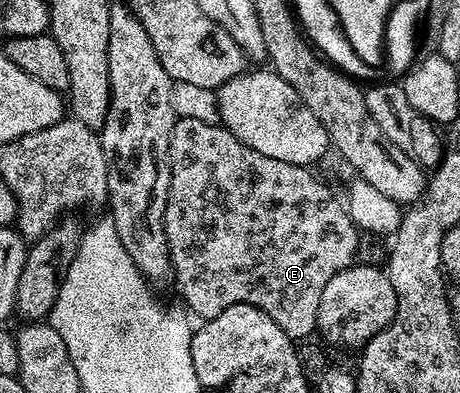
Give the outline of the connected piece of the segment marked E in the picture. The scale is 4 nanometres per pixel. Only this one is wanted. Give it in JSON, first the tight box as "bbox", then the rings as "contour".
{"bbox":[164,117,361,339],"contour":[[[181,117],[174,123],[174,131],[170,135],[170,151],[168,162],[172,168],[172,178],[168,188],[168,202],[164,212],[164,230],[166,243],[172,260],[172,272],[175,284],[180,284],[180,293],[184,301],[200,316],[200,319],[217,317],[226,311],[226,307],[234,307],[238,303],[246,303],[266,311],[282,331],[293,339],[308,339],[317,332],[318,303],[322,303],[322,287],[338,275],[338,271],[347,269],[357,260],[356,248],[360,245],[361,234],[352,216],[348,214],[343,204],[336,202],[336,197],[312,174],[311,168],[294,163],[282,163],[282,159],[270,159],[270,155],[262,155],[254,151],[254,147],[246,147],[246,143],[239,141],[230,130],[217,123],[202,123],[202,119],[186,119]]]}

